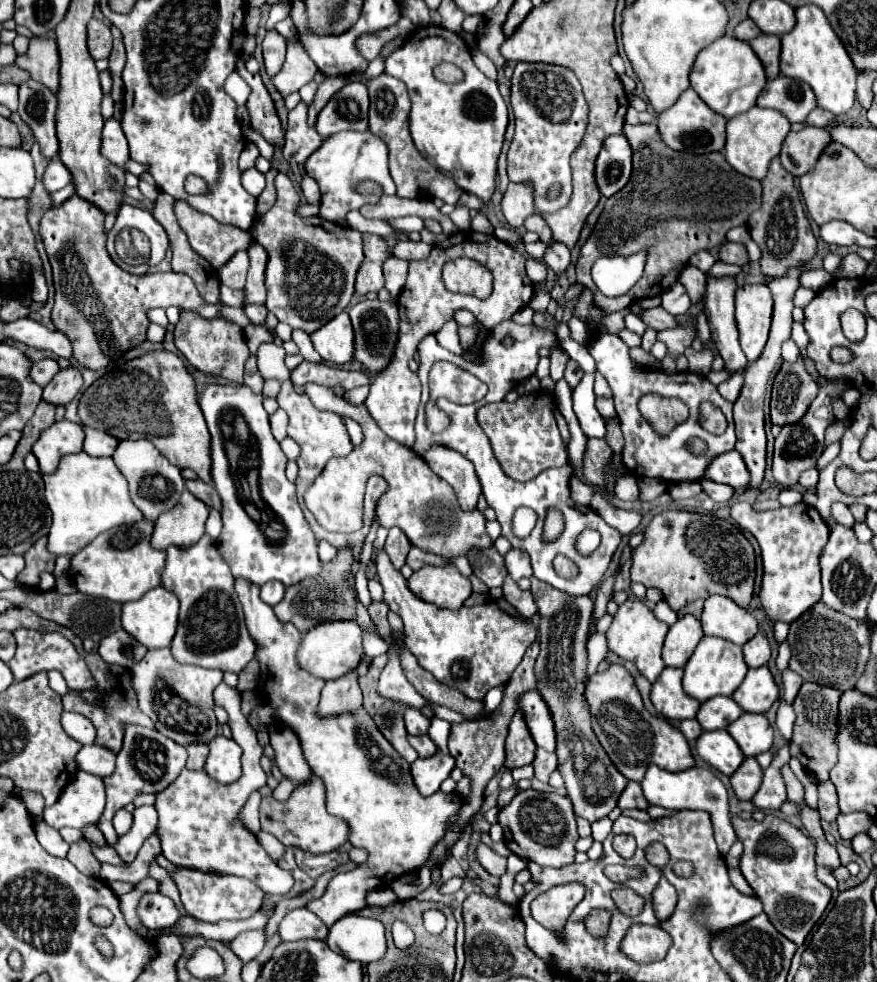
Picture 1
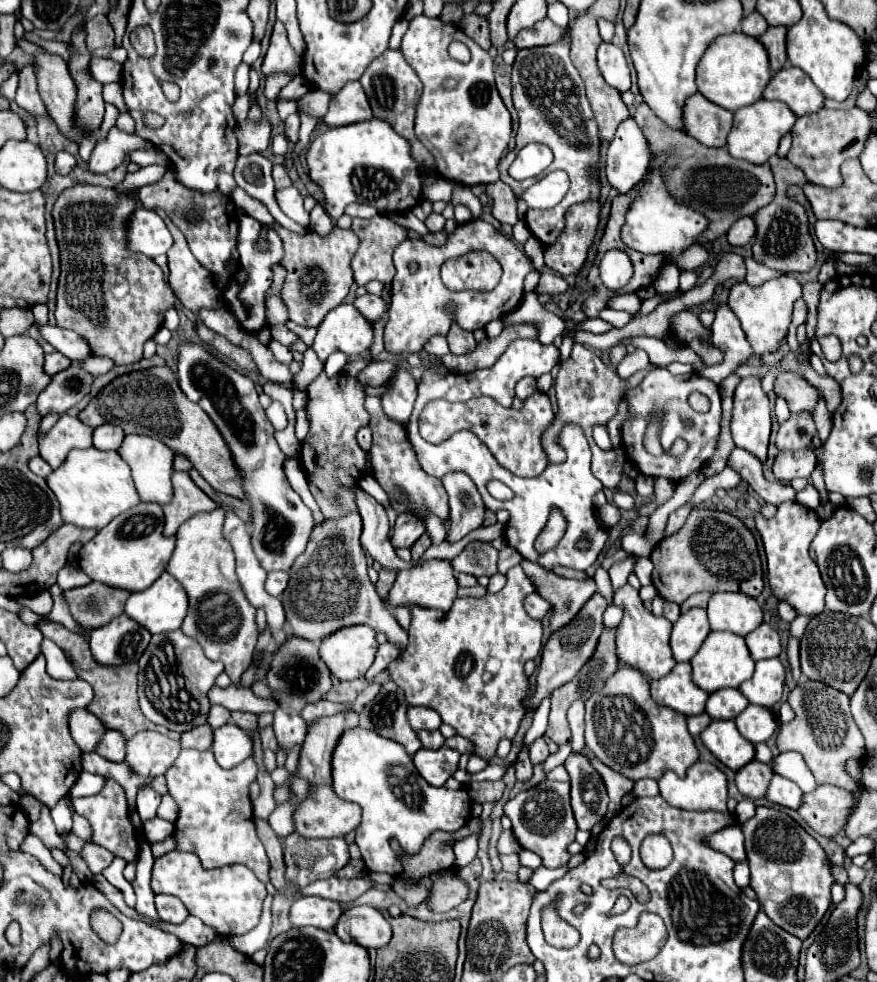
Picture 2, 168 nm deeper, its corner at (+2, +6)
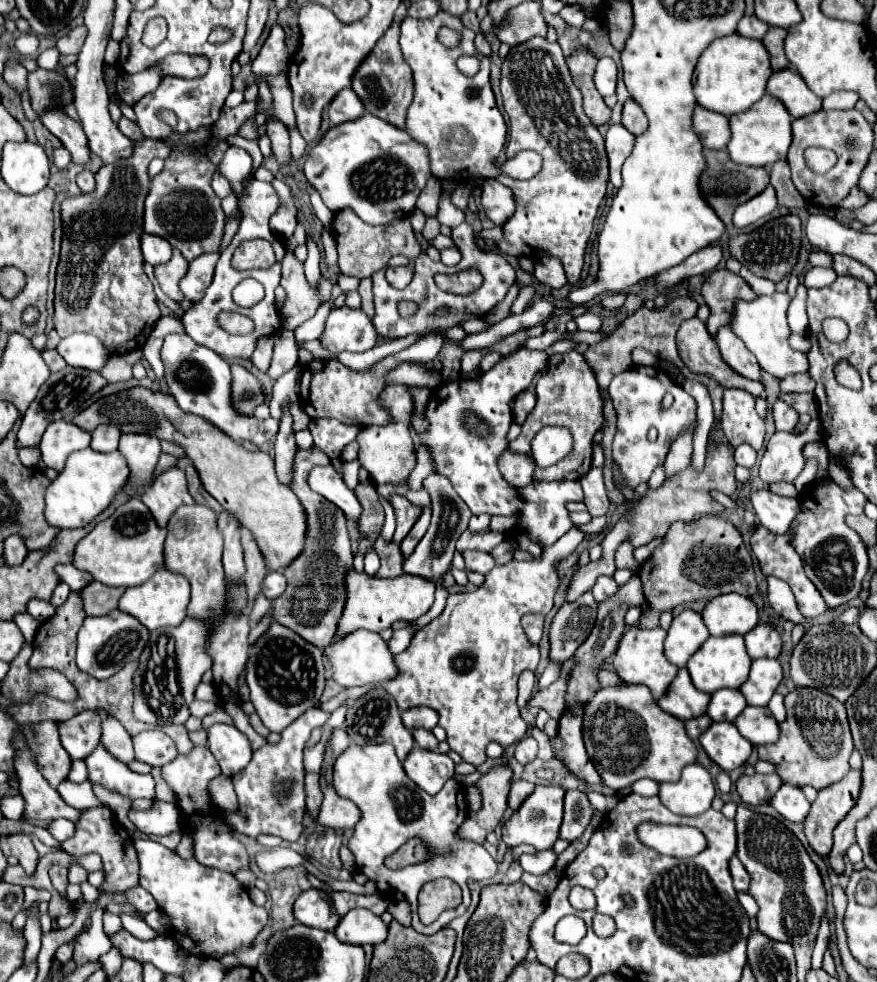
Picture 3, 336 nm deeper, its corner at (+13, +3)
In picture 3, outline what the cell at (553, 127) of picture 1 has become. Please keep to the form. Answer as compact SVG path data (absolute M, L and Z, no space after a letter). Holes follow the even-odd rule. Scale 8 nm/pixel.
M536 36L512 46L502 62L500 90L510 118L506 158L510 160L522 150L534 150L542 156L542 170L534 180L500 180L500 184L514 192L516 212L502 226L502 238L496 246L502 254L514 258L528 256L536 260L554 256L562 262L568 284L576 284L584 266L592 224L608 184L604 136L582 108L582 92L572 82L558 42Z

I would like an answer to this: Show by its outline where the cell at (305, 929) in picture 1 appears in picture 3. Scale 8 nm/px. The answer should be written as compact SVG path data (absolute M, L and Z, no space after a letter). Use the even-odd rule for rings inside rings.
M310 888L298 896L294 904L294 916L300 924L328 932L332 932L340 922L340 916L330 900L330 892L318 888Z

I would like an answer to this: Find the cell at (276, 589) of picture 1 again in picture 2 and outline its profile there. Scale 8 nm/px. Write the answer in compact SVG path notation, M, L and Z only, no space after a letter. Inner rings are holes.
M271 571L271 573L267 575L267 581L265 581L265 591L267 591L269 595L279 597L279 595L285 591L287 581L289 581L289 575L287 575L285 571Z

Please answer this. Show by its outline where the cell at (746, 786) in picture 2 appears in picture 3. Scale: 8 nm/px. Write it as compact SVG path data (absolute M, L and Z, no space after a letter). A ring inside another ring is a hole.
M776 774L740 776L740 780L736 782L738 794L742 802L748 806L758 806L758 804L768 802L778 792L780 786L782 786L782 780Z

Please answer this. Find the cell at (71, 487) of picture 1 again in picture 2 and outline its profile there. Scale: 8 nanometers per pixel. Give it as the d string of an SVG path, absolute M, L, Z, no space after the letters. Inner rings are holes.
M95 447L75 449L67 455L65 463L47 477L47 485L59 501L63 523L71 523L79 529L99 531L123 511L139 505L131 469L117 451L99 451Z

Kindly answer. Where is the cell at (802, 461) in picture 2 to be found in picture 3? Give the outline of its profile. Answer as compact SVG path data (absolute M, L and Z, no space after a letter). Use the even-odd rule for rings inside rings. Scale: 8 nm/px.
M818 418L808 424L804 434L792 432L774 432L766 444L766 452L760 460L760 478L768 484L772 482L794 482L804 468L804 454L802 448L808 442L822 440L824 428Z

